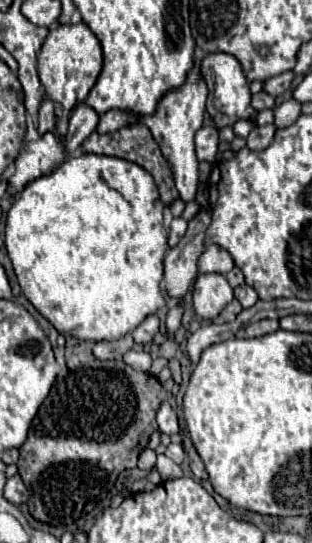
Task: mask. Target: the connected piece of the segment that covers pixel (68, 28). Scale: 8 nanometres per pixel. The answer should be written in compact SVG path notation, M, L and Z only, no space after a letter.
M58 24L56 28L50 28L42 50L38 52L38 64L36 64L40 82L44 86L46 96L52 102L62 104L66 112L74 110L80 102L86 100L90 88L96 84L100 70L102 70L102 46L94 32L84 24Z

